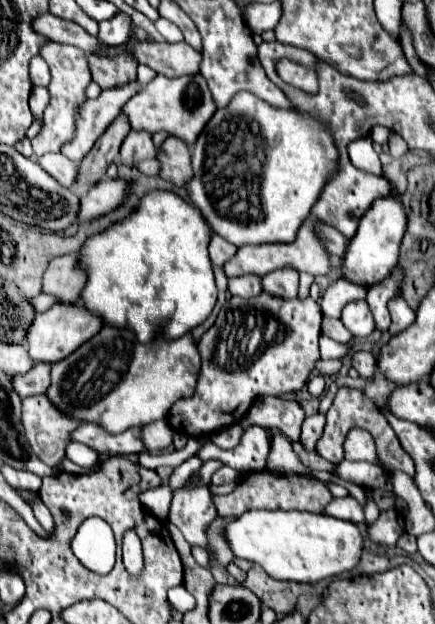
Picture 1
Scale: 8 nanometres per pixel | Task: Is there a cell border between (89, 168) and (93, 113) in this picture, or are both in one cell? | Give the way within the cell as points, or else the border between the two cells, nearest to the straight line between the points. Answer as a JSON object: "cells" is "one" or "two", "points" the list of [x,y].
{"cells":"two","points":[[78,163],[93,149],[95,142],[107,131],[109,124],[122,113]]}

